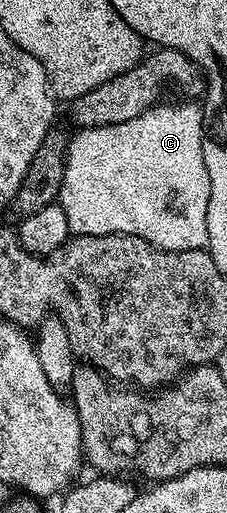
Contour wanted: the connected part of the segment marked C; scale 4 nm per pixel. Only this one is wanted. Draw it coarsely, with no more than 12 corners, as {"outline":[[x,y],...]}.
{"outline":[[197,102],[70,136],[76,235],[208,244]]}

